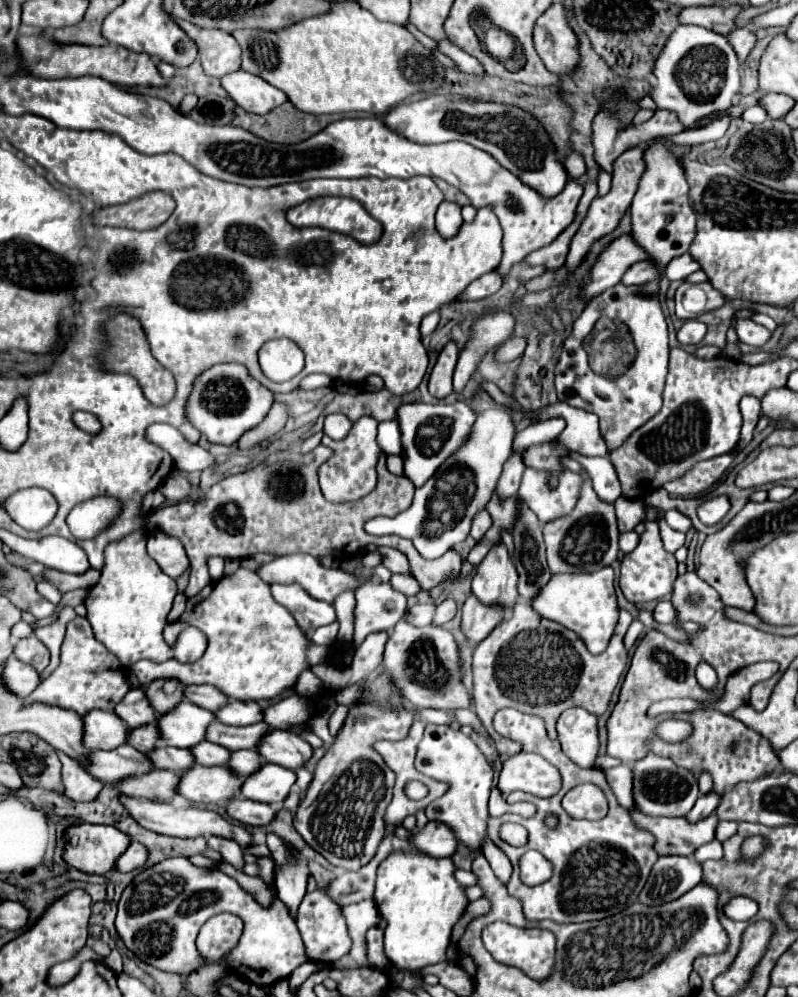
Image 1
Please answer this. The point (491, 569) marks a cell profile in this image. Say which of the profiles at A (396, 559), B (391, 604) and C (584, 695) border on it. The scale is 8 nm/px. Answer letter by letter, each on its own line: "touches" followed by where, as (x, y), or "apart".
A: apart
B: apart
C: touches (513, 606)

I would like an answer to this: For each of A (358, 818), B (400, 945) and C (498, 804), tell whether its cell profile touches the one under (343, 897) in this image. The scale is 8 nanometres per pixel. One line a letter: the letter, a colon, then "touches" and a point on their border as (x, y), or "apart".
A: touches (367, 862)
B: touches (376, 871)
C: apart

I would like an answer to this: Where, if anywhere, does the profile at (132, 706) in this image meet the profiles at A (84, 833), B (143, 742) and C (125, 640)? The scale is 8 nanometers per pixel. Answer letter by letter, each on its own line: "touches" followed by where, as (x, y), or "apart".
A: apart
B: touches (143, 724)
C: apart

